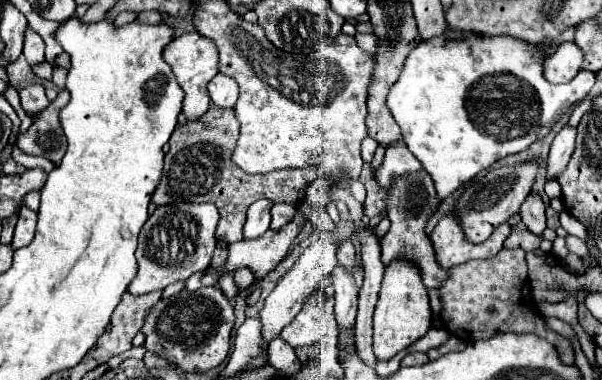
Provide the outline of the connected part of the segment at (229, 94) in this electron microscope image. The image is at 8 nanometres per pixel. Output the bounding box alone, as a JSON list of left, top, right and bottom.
[209,75,239,109]

